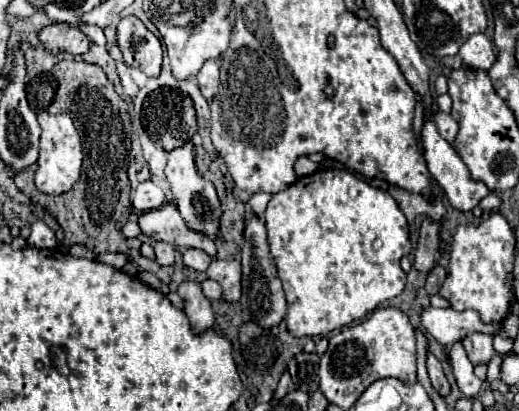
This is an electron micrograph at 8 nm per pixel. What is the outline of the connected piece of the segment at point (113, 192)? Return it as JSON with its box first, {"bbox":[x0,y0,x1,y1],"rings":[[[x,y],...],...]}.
{"bbox":[16,60,172,284],"rings":[[[60,60],[54,64],[52,74],[58,82],[54,102],[50,104],[50,114],[66,112],[72,116],[84,146],[84,164],[82,164],[82,176],[72,186],[72,190],[64,192],[60,198],[32,198],[32,174],[16,174],[16,186],[20,192],[24,192],[32,202],[42,204],[62,226],[64,230],[64,242],[60,246],[72,246],[82,244],[96,254],[100,252],[124,252],[128,254],[136,266],[138,272],[152,272],[156,274],[164,284],[170,282],[172,266],[160,266],[156,260],[148,260],[138,250],[132,250],[126,244],[126,236],[122,234],[124,224],[130,216],[130,182],[126,176],[128,168],[128,150],[130,150],[130,116],[128,116],[128,104],[116,94],[112,82],[106,78],[104,70],[96,64],[78,62],[78,60]]]}

